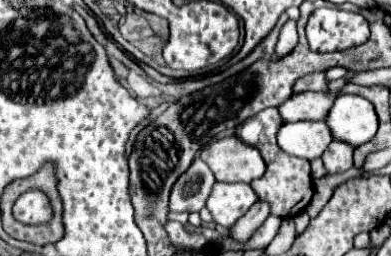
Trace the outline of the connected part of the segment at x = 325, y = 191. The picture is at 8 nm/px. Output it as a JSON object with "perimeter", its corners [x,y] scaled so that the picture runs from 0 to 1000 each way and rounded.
{"perimeter":[[[900,652],[880,676],[826,684],[826,691],[806,699],[806,762],[801,762],[795,793],[785,801],[785,832],[790,832],[795,848],[806,848],[806,840],[826,816],[826,801],[847,777],[852,738],[857,738],[862,723],[872,723],[877,707],[887,707],[903,691],[918,691],[928,676],[931,668],[923,656]]]}

